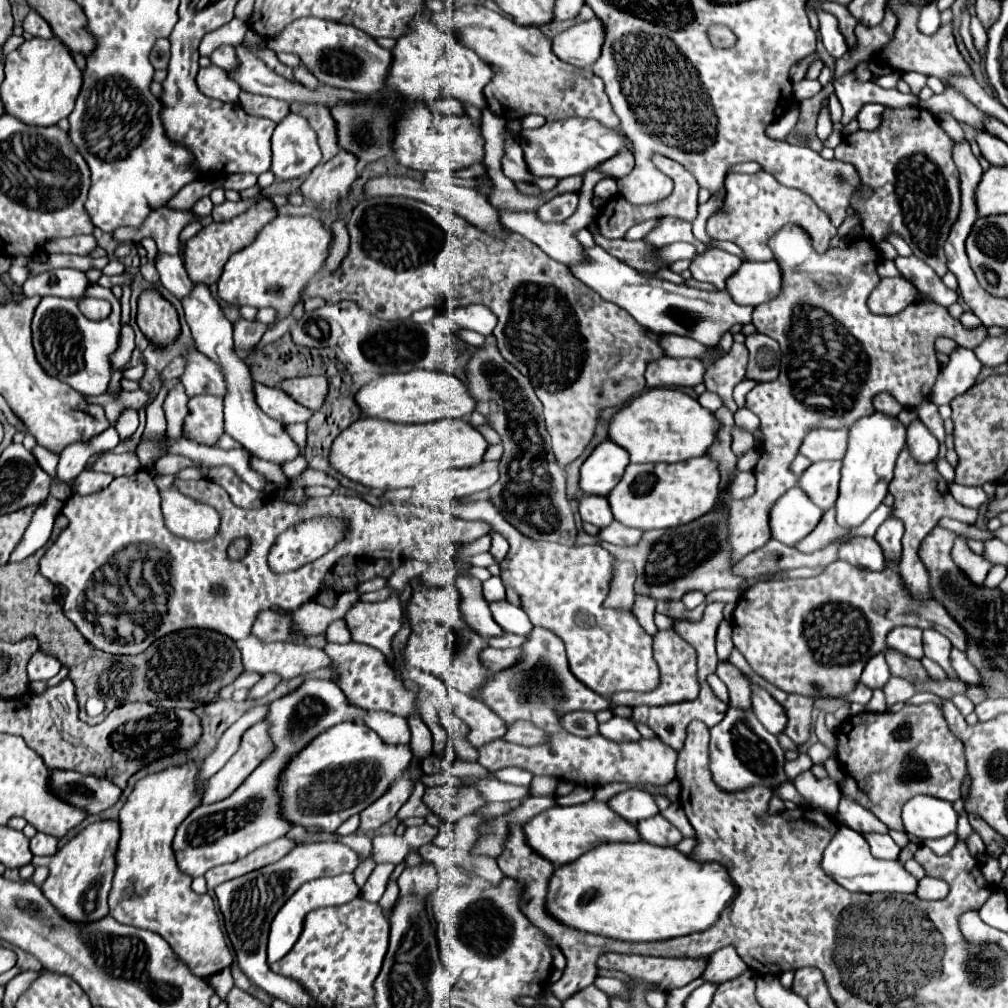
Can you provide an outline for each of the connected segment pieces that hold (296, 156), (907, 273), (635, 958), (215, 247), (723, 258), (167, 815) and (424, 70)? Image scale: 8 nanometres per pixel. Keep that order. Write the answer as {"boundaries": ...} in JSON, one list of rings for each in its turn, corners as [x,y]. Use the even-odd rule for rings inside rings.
{"boundaries":[[[[290,113],[272,135],[272,167],[276,179],[294,179],[308,175],[322,159],[316,133],[308,121]]],[[[916,255],[896,257],[894,263],[900,269],[900,273],[904,275],[904,279],[914,283],[922,293],[930,295],[942,307],[948,307],[948,305],[958,301],[958,293],[948,289],[942,283],[942,279],[936,275],[936,271],[930,265],[926,265],[924,261],[920,261]]],[[[606,953],[598,959],[600,969],[624,971],[630,977],[656,983],[660,991],[684,987],[698,979],[704,971],[706,959],[670,959],[670,957],[646,957],[646,955],[620,955]]],[[[262,199],[258,205],[250,207],[246,213],[234,217],[232,221],[224,221],[224,223],[212,223],[208,227],[204,227],[196,237],[192,237],[190,241],[184,243],[184,251],[182,251],[182,259],[184,259],[184,267],[188,277],[194,283],[202,283],[202,285],[212,285],[220,279],[222,275],[222,267],[228,261],[228,257],[244,247],[248,247],[248,243],[254,241],[254,237],[258,235],[258,231],[270,223],[276,217],[276,207],[268,201]]],[[[708,249],[696,255],[690,263],[690,273],[698,281],[712,283],[716,289],[724,289],[724,281],[740,267],[742,259],[722,249]]],[[[190,759],[182,765],[170,765],[152,773],[134,785],[134,791],[120,809],[122,837],[118,841],[118,867],[108,905],[110,915],[116,921],[156,931],[166,939],[180,961],[192,969],[192,973],[198,977],[210,977],[228,967],[232,955],[226,947],[212,897],[196,895],[192,891],[192,879],[178,871],[172,853],[172,839],[178,825],[202,803],[204,787],[198,779],[198,769],[198,763]]],[[[416,17],[414,31],[408,33],[406,37],[400,37],[396,47],[392,49],[392,73],[388,73],[388,85],[384,85],[382,91],[392,89],[394,93],[404,93],[408,101],[428,101],[430,109],[432,109],[432,101],[440,97],[454,97],[464,105],[476,105],[478,109],[484,109],[486,101],[484,101],[482,89],[492,79],[492,75],[494,75],[494,69],[484,61],[480,61],[474,51],[468,51],[466,47],[462,47],[454,35],[438,31],[424,17]]]]}

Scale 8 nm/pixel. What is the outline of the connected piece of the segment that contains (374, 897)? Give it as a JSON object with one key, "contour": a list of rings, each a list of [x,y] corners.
{"contour":[[[380,863],[376,865],[376,869],[372,871],[372,875],[368,877],[366,885],[362,887],[362,897],[366,897],[368,901],[380,901],[380,897],[384,895],[384,889],[386,889],[386,883],[388,883],[388,877],[392,875],[396,865],[392,863]]]}

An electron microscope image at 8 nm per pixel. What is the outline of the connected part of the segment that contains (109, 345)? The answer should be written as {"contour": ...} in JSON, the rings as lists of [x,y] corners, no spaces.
{"contour":[[[98,283],[88,285],[86,295],[108,301],[112,305],[112,313],[106,319],[92,321],[80,313],[76,301],[48,295],[36,307],[32,321],[32,337],[36,357],[48,375],[68,383],[82,395],[102,395],[106,393],[112,375],[110,357],[120,343],[120,301],[112,295],[110,289],[100,287]]]}

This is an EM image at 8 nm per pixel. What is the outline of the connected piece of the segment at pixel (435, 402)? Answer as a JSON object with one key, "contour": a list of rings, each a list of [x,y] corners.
{"contour":[[[412,369],[408,373],[384,374],[372,379],[356,393],[356,405],[360,405],[360,411],[366,417],[388,419],[392,423],[430,423],[446,417],[462,419],[474,411],[476,403],[466,385],[454,375]]]}

